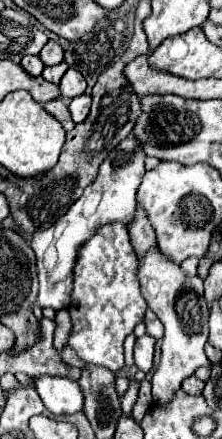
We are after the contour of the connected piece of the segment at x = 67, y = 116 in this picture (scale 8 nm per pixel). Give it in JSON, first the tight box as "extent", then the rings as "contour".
{"extent":[45,99,75,131],"contour":[[[53,99],[53,101],[45,103],[45,109],[63,125],[65,131],[71,131],[71,129],[75,127],[75,123],[73,123],[73,119],[71,119],[71,113],[69,113],[67,103],[69,103],[69,101],[65,101],[65,99]]]}

